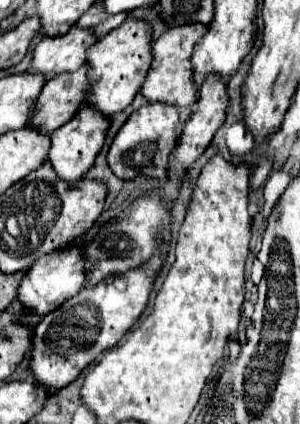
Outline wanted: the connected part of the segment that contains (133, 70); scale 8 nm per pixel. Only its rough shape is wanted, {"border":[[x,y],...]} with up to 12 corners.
{"border":[[138,19],[88,49],[88,103],[126,109],[152,63]]}

